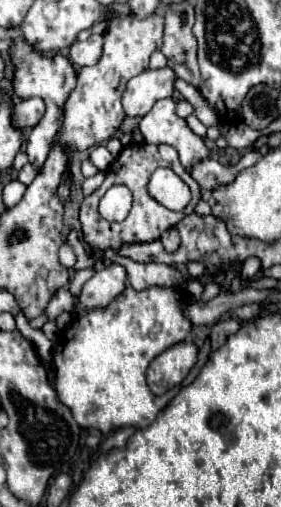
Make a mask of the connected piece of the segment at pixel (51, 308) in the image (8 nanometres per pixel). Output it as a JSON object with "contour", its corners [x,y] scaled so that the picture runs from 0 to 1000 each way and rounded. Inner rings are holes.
{"contour":[[[217,566],[210,574],[196,574],[181,598],[167,602],[160,621],[167,621],[174,633],[196,633],[224,613],[238,613],[238,617],[260,613],[260,606],[253,606],[253,578],[246,578],[246,570],[231,570],[231,566]]]}

